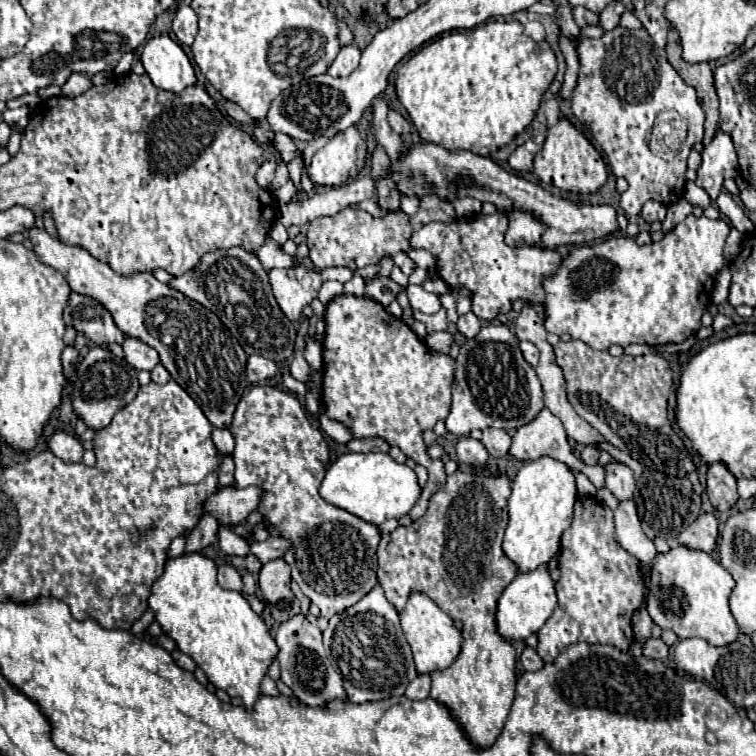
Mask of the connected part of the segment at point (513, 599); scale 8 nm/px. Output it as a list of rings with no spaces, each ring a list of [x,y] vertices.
[[[541,565],[527,573],[519,573],[499,599],[499,607],[497,607],[499,633],[509,641],[527,639],[531,633],[537,633],[543,627],[543,623],[551,617],[555,605],[557,605],[555,581],[551,579],[547,565]]]

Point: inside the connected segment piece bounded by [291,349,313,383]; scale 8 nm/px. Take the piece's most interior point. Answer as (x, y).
(300, 369)

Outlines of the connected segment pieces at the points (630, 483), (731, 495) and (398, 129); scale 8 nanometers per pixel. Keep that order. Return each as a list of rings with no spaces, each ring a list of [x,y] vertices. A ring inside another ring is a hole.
[[[611,463],[605,467],[605,481],[607,481],[607,489],[619,499],[619,501],[627,501],[633,499],[633,491],[635,491],[635,479],[633,479],[633,471],[623,465],[623,463]]]
[[[715,461],[709,465],[705,491],[707,491],[707,497],[713,503],[713,507],[719,511],[731,509],[739,501],[737,479],[721,461]]]
[[[389,111],[389,125],[391,125],[391,129],[395,131],[395,133],[399,133],[399,135],[409,135],[409,131],[411,131],[411,125],[409,125],[409,121],[403,117],[403,115],[399,115],[397,111]]]

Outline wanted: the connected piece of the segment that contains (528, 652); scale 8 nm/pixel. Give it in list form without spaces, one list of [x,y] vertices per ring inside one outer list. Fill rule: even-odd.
[[[525,647],[525,651],[521,653],[521,665],[525,671],[537,671],[541,669],[545,663],[541,661],[541,657],[537,655],[537,651],[533,647]]]

